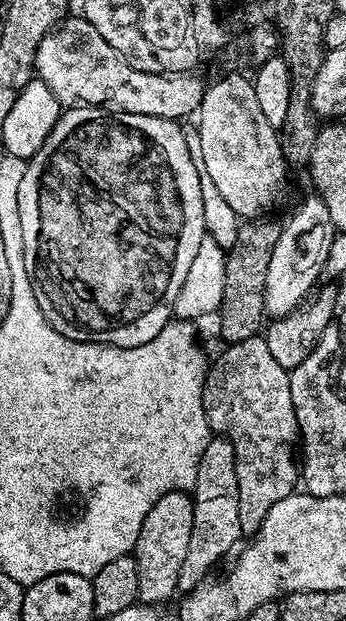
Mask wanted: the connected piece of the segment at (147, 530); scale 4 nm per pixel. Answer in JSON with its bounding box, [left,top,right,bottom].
[132,491,194,605]

